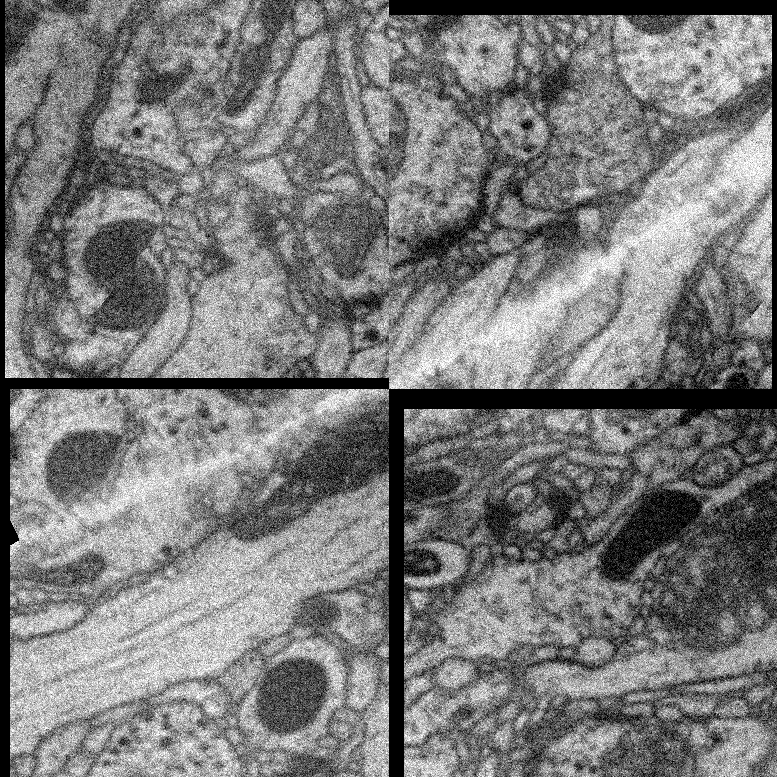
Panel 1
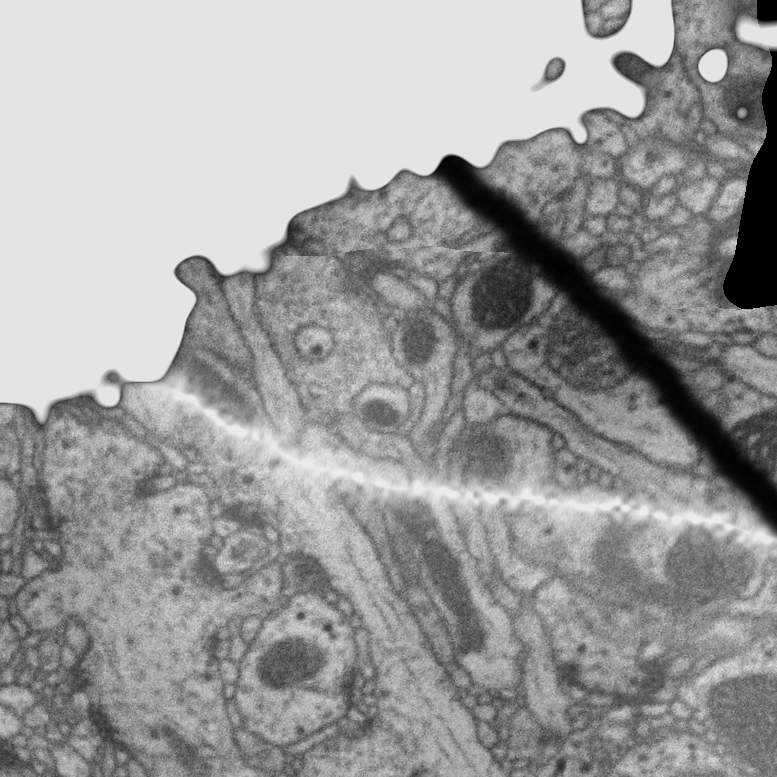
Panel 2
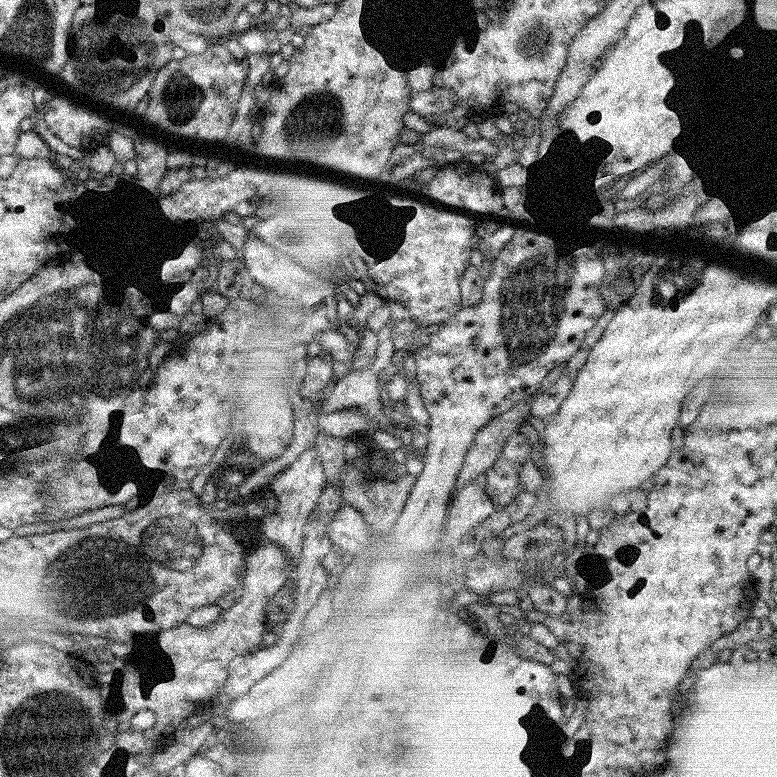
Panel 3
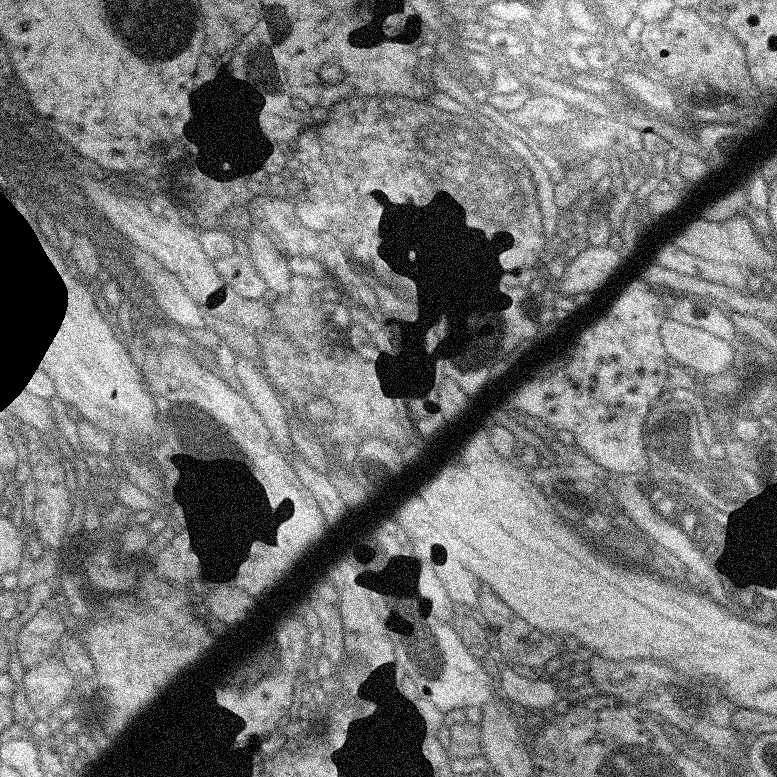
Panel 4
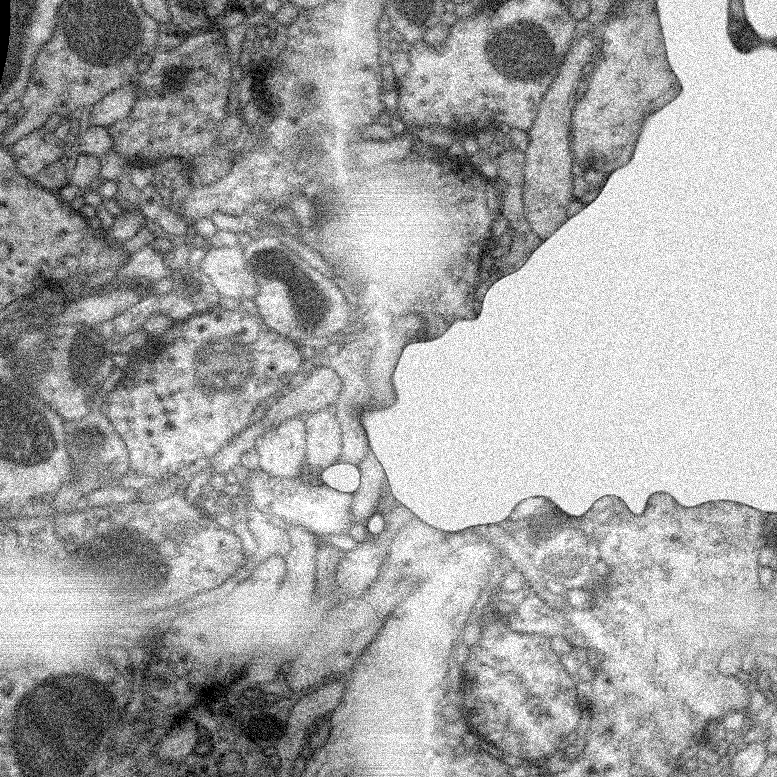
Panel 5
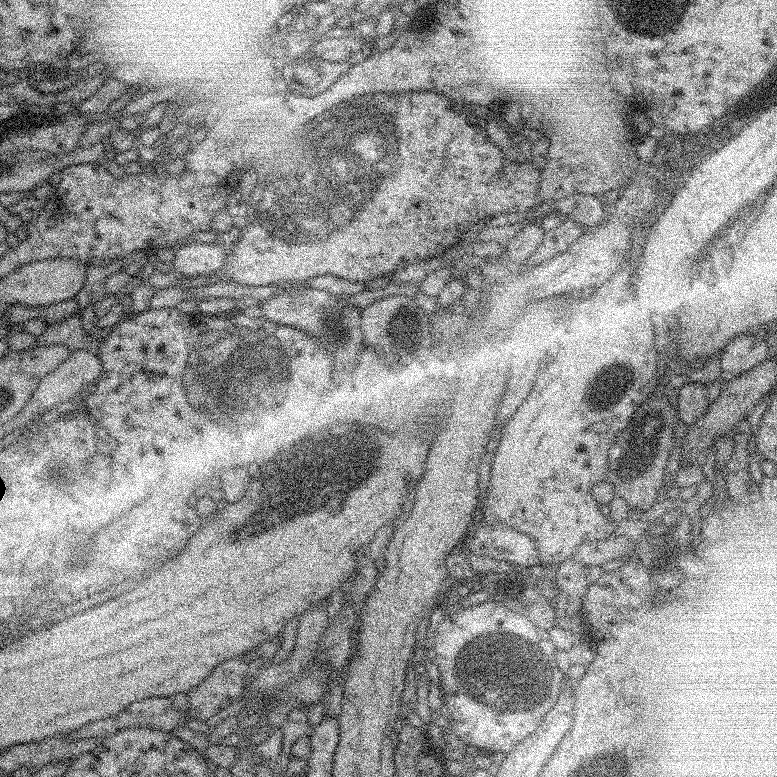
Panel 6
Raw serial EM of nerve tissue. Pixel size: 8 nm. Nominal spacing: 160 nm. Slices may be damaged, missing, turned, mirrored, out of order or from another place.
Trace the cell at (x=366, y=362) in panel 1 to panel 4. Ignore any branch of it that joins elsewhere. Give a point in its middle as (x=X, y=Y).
(x=24, y=755)

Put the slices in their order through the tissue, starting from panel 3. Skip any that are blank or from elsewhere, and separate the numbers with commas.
3, 5, 2, 4, 6, 1

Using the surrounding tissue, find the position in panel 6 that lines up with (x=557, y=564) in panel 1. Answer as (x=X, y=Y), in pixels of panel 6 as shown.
(x=146, y=170)

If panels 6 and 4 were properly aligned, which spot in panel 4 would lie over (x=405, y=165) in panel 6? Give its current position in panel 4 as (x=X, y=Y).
(x=390, y=164)

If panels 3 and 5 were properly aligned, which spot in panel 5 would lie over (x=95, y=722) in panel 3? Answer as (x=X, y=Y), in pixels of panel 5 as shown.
(x=109, y=706)

